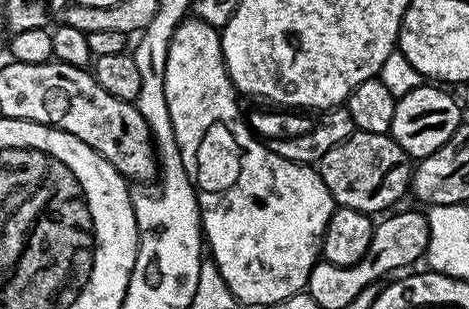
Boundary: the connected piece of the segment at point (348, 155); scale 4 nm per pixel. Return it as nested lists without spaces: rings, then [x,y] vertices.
[[[355,131],[347,141],[326,152],[317,161],[316,168],[335,206],[371,215],[393,210],[412,185],[412,158],[389,133]]]

